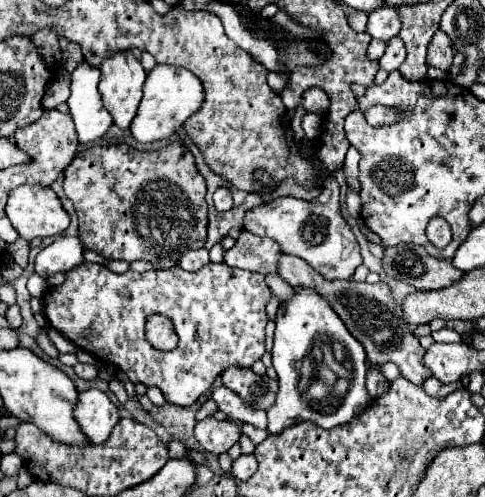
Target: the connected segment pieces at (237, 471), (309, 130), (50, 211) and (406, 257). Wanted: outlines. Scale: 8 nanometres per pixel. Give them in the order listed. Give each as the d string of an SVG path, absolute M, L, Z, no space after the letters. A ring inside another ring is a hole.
M241 454L235 462L233 462L233 466L231 466L231 474L237 478L237 480L249 480L253 474L257 472L257 460L255 460L255 456L253 454L249 454L249 456L245 456L245 454Z
M307 112L301 122L301 128L305 132L305 140L315 140L319 136L319 126L321 126L321 116Z
M23 184L9 192L9 200L5 206L5 214L11 220L17 234L25 240L33 238L45 238L45 236L61 236L69 226L69 214L63 210L57 194L49 186L35 186L35 184Z
M397 244L385 250L383 268L395 280L401 280L417 290L441 290L457 282L463 272L451 260L433 258L423 246Z

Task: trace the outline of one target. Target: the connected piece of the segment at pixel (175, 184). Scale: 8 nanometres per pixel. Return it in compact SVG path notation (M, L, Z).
M171 142L161 150L141 152L127 144L91 146L77 154L65 168L63 190L73 202L79 216L79 238L85 248L99 252L107 260L147 260L163 264L163 268L177 268L177 258L195 248L203 248L207 240L207 202L205 180L195 168L193 154L181 144Z

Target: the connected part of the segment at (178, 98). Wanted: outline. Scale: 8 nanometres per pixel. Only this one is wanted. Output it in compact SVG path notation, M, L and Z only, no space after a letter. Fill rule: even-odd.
M157 64L147 74L147 80L143 84L143 100L139 104L137 116L131 122L131 134L135 136L137 142L143 142L143 144L169 138L177 128L183 126L183 122L191 114L195 114L201 108L203 98L205 98L203 86L199 78L195 78L195 74L191 74L185 68Z

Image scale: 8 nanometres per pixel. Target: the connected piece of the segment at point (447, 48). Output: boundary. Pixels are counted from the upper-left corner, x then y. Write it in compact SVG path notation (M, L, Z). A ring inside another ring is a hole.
M441 30L429 42L429 48L427 48L427 64L433 66L433 68L443 70L447 74L447 78L451 78L451 66L453 66L451 40Z

